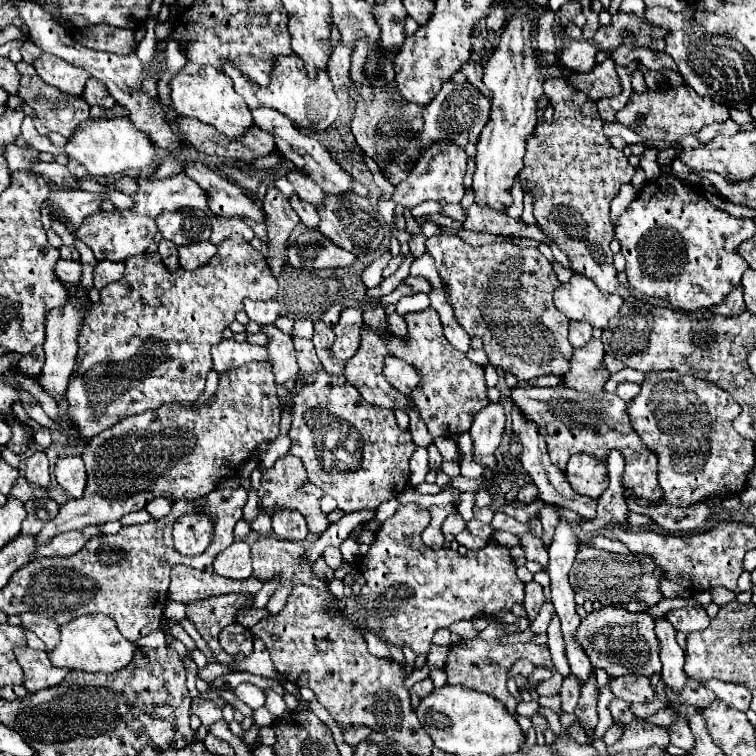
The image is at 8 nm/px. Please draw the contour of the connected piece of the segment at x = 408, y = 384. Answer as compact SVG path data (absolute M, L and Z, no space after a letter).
M392 356L386 360L384 376L394 388L400 388L402 392L410 392L412 388L416 388L418 380L420 380L416 376L414 368L408 368L402 360L392 360Z

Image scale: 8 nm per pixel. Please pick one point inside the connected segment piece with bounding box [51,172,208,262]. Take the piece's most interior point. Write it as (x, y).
(117, 235)

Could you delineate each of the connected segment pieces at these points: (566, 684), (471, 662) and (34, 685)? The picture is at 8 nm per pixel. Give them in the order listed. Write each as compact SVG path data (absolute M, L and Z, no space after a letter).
M572 674L568 678L564 678L562 688L560 688L560 698L562 698L562 706L560 706L562 712L572 714L578 704L578 698L580 698L580 688L576 688L576 680L572 680Z
M480 638L462 640L456 646L450 646L446 664L444 664L444 672L448 676L448 684L462 684L468 688L474 688L478 692L490 694L494 698L498 698L500 702L504 702L512 712L516 708L516 700L514 696L508 692L506 682L508 682L508 672L512 668L512 664L518 658L526 658L536 666L542 668L552 668L552 659L550 650L546 644L536 644L536 642L516 642L516 644L500 644L500 642L488 642L488 640L480 640Z
M28 646L14 648L16 660L24 672L24 688L28 692L38 692L42 688L56 686L70 672L68 668L56 668L50 664L48 654L42 650L32 650Z

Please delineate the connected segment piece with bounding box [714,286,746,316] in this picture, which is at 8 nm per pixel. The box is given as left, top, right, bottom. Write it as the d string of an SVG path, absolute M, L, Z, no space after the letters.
M734 288L732 290L732 296L728 296L728 300L724 300L722 304L718 304L714 308L716 314L722 314L722 316L736 316L736 314L742 314L746 310L746 304L744 304L744 298L742 298L742 288Z

